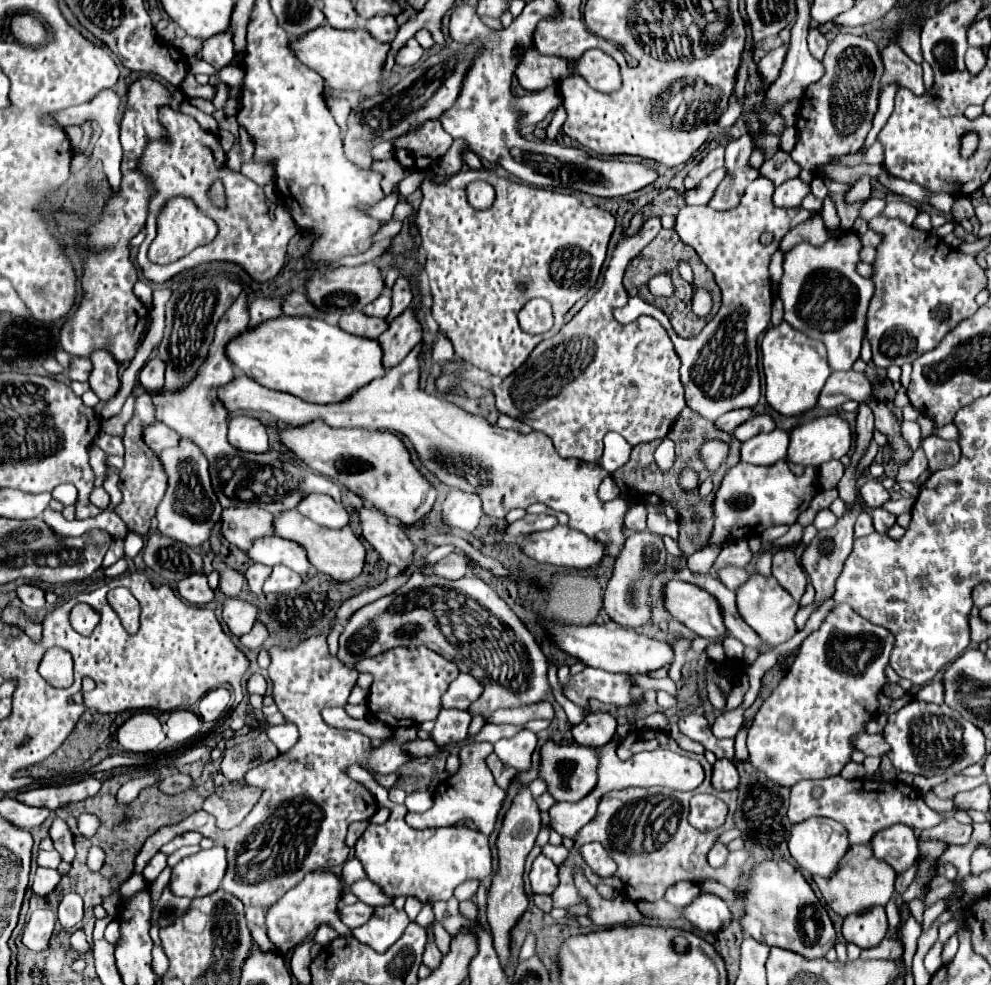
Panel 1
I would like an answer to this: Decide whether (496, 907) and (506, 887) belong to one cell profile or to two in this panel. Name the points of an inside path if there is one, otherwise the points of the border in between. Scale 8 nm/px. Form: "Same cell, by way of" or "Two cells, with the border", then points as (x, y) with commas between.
Same cell, by way of (494, 905)

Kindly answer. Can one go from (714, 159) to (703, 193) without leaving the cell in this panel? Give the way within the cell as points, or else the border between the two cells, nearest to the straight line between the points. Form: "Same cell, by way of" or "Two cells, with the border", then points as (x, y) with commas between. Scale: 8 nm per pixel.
Two cells, with the border (685, 190), (695, 189), (703, 178), (709, 176), (711, 172), (724, 167)

